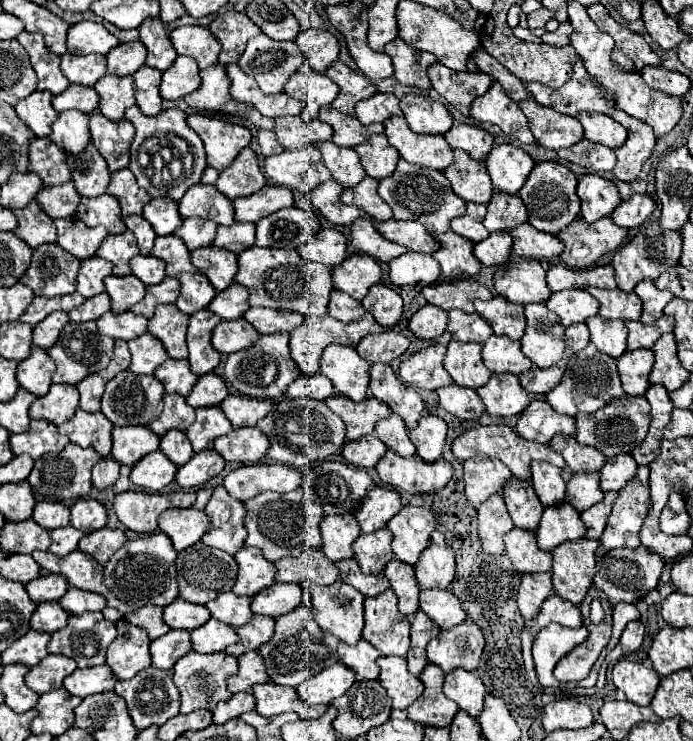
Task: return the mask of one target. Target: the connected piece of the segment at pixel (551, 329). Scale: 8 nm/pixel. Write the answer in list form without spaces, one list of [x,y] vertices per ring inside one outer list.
[[[527,304],[523,308],[527,328],[521,338],[521,350],[537,368],[549,368],[563,356],[565,328],[559,326],[545,304]]]

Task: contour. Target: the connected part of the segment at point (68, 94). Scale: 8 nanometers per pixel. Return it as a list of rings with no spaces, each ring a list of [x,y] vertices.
[[[71,84],[63,94],[53,96],[53,108],[57,112],[75,108],[85,114],[91,114],[97,106],[99,106],[99,94],[93,88],[83,88],[77,84]]]

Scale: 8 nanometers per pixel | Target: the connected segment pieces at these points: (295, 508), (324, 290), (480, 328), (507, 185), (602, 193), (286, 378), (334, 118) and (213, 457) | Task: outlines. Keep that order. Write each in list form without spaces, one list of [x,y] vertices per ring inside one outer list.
[[[299,490],[279,494],[267,492],[259,494],[245,502],[247,516],[245,516],[245,530],[247,530],[247,546],[255,546],[263,552],[263,556],[271,562],[277,562],[285,556],[299,556],[307,548],[321,546],[321,522],[325,518],[321,506],[305,498]]]
[[[251,246],[239,256],[239,270],[235,282],[249,290],[249,304],[259,308],[275,310],[297,310],[303,316],[323,316],[327,314],[331,284],[331,268],[315,262],[305,262],[297,250],[279,250],[279,248],[259,248]]]
[[[451,310],[449,312],[449,326],[447,330],[455,340],[463,342],[485,342],[493,330],[491,326],[479,316],[479,314],[465,314],[461,310]]]
[[[501,144],[489,152],[485,166],[495,190],[505,194],[517,194],[525,184],[529,172],[533,170],[535,162],[525,150],[513,144]]]
[[[599,174],[581,176],[577,194],[581,198],[581,218],[585,222],[597,222],[609,216],[621,202],[617,186]]]
[[[275,332],[271,336],[261,336],[253,346],[229,354],[225,362],[225,380],[243,396],[255,398],[275,398],[287,390],[287,386],[301,376],[301,370],[295,366],[289,356],[289,334]]]
[[[323,106],[323,110],[319,112],[319,120],[331,124],[331,128],[333,128],[333,138],[331,140],[339,146],[355,148],[355,146],[359,146],[361,142],[367,140],[365,126],[357,118],[341,114],[341,112],[333,110],[331,106]]]
[[[205,450],[193,454],[193,458],[179,466],[179,472],[175,476],[177,484],[183,488],[199,488],[207,480],[215,478],[225,468],[225,460],[217,450]]]

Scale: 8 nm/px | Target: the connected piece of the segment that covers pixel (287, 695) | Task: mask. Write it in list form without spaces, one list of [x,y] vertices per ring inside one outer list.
[[[273,682],[255,684],[253,694],[257,698],[255,710],[263,718],[273,718],[285,712],[297,712],[303,720],[313,720],[327,712],[327,706],[317,708],[309,702],[303,702],[303,698],[299,698],[297,690],[291,686],[279,686]]]

